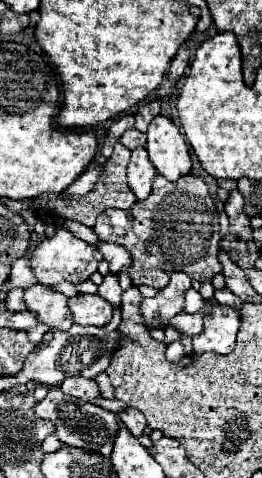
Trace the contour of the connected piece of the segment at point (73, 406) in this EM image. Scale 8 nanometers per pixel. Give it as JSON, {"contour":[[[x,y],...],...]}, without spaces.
{"contour":[[[50,388],[48,396],[38,402],[36,412],[40,418],[50,420],[56,424],[56,436],[68,444],[68,446],[76,446],[76,448],[86,448],[90,452],[98,452],[102,456],[110,456],[112,454],[112,446],[114,446],[114,438],[118,434],[118,416],[114,412],[102,410],[94,404],[88,404],[80,398],[68,396],[64,394],[60,388]]]}

